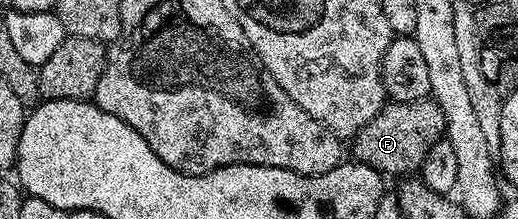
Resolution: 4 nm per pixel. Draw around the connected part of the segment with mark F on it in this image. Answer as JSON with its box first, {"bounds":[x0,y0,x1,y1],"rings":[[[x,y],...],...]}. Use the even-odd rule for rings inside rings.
{"bounds":[352,99,446,175],"rings":[[[432,99],[424,101],[416,101],[415,103],[399,103],[394,101],[386,104],[384,109],[379,111],[379,115],[375,115],[375,119],[371,119],[371,123],[367,123],[367,127],[359,130],[356,137],[352,138],[353,153],[358,162],[362,165],[370,165],[372,169],[376,169],[382,175],[388,173],[405,173],[401,175],[409,175],[412,171],[420,170],[423,159],[427,159],[427,153],[431,151],[431,147],[435,147],[435,143],[442,140],[446,136],[444,113],[441,107]]]}

